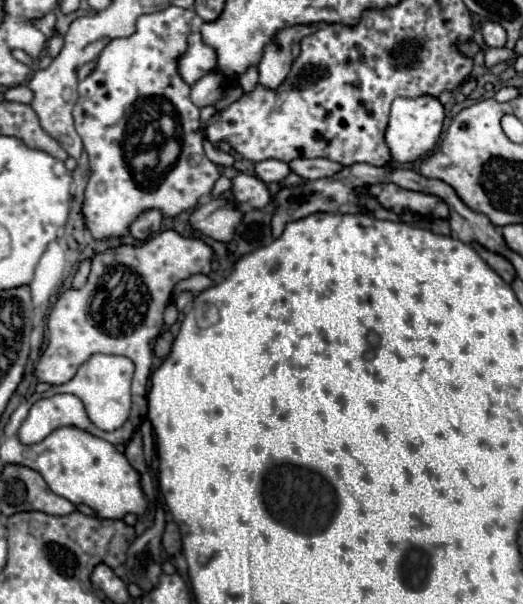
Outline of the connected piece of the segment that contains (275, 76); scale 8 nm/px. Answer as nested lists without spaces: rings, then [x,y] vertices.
[[[306,23],[306,25],[292,25],[276,31],[272,41],[264,47],[262,59],[258,63],[260,83],[264,87],[276,89],[276,85],[284,81],[292,61],[296,59],[296,53],[300,51],[300,39],[312,35],[318,27],[320,23]]]

